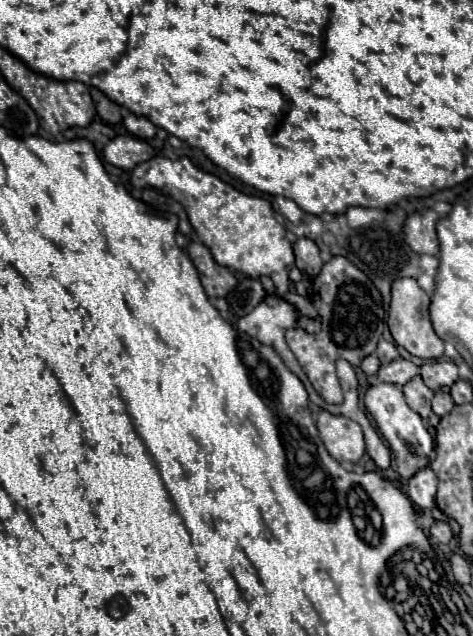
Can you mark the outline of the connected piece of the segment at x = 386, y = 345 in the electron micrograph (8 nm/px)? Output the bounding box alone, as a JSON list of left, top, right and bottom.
[377,340,399,364]

